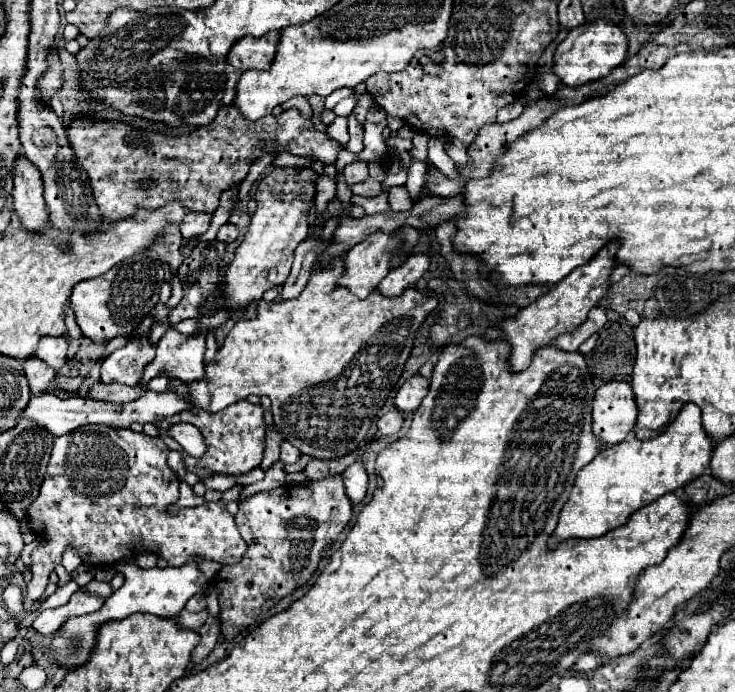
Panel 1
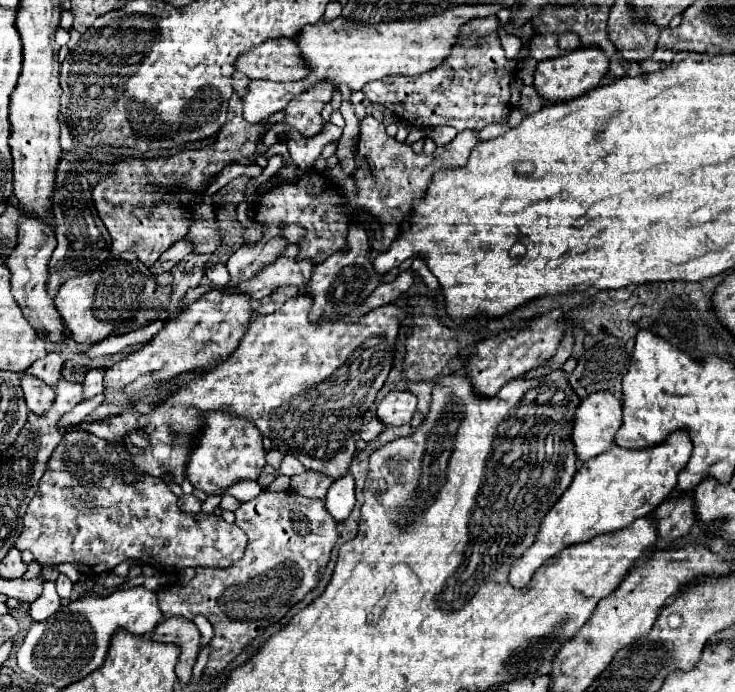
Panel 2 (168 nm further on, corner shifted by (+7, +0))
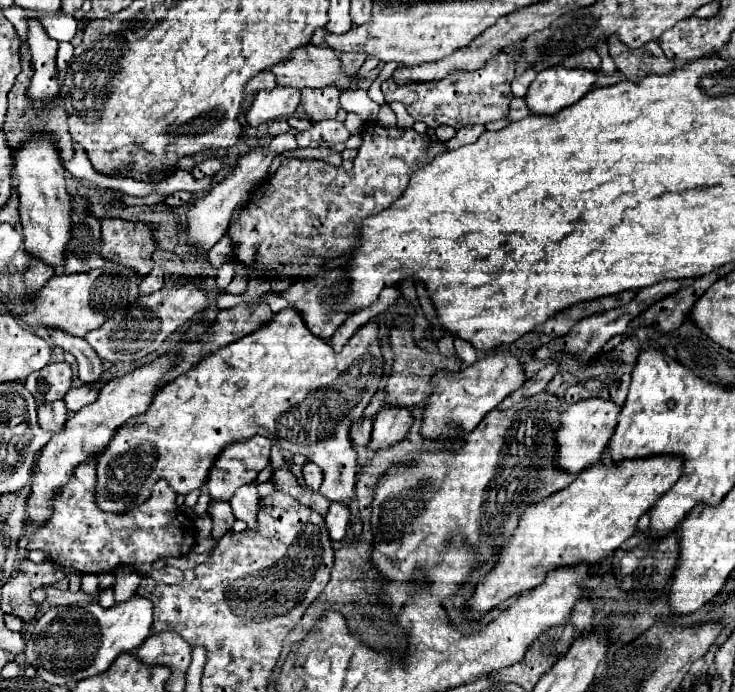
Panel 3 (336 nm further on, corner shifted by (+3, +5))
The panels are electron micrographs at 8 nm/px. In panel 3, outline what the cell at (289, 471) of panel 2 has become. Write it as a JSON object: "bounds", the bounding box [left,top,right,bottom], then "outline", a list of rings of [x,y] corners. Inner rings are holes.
{"bounds":[302,463,322,491],"outline":[[[306,463],[306,465],[304,465],[304,469],[302,469],[302,473],[304,473],[306,483],[308,483],[308,485],[310,485],[314,491],[318,491],[318,489],[320,489],[320,485],[322,485],[320,467],[316,467],[314,463]]]}

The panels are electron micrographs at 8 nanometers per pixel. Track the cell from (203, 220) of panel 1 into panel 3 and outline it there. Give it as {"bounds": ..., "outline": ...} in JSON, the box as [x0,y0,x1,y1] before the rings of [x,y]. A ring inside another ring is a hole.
{"bounds":[140,275,164,295],"outline":[[[146,275],[146,277],[142,277],[140,293],[142,293],[142,295],[148,295],[148,293],[154,293],[154,291],[160,291],[162,287],[164,287],[164,279],[162,279],[162,277]]]}

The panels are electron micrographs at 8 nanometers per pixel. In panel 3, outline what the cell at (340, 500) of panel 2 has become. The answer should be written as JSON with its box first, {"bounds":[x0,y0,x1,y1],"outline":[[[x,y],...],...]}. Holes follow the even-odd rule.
{"bounds":[326,503,350,541],"outline":[[[340,503],[330,505],[330,511],[326,515],[326,527],[328,527],[328,535],[332,541],[344,541],[346,539],[348,515],[350,515],[350,511],[344,509],[344,505],[340,505]]]}

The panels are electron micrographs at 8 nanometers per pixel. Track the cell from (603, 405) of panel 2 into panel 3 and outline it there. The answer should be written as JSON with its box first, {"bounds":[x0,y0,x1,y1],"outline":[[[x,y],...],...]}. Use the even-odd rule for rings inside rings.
{"bounds":[556,397,620,475],"outline":[[[600,397],[582,399],[578,403],[568,405],[564,409],[564,415],[560,415],[560,431],[556,431],[556,467],[576,475],[588,465],[594,465],[616,429],[618,413],[620,407],[614,401]]]}

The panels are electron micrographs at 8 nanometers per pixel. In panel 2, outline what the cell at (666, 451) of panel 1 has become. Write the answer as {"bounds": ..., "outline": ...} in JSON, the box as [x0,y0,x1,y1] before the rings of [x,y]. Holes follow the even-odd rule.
{"bounds":[510,430,692,588],"outline":[[[674,430],[658,446],[630,452],[614,444],[608,452],[586,460],[578,468],[568,490],[544,516],[536,542],[524,552],[520,560],[512,564],[510,584],[522,588],[524,584],[528,584],[534,570],[538,570],[548,558],[556,556],[566,546],[592,540],[602,532],[622,530],[624,526],[630,526],[636,518],[654,512],[656,506],[662,504],[678,486],[678,474],[686,466],[690,452],[692,442],[688,430]]]}

